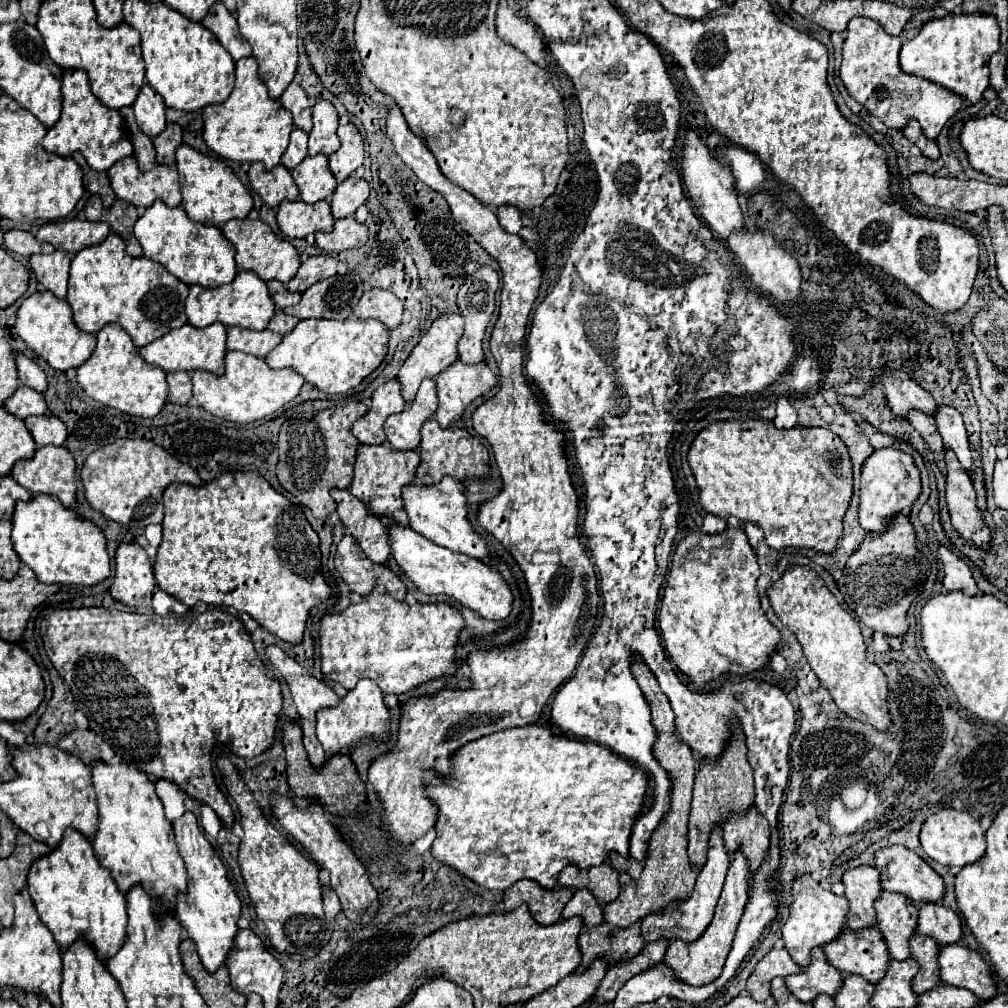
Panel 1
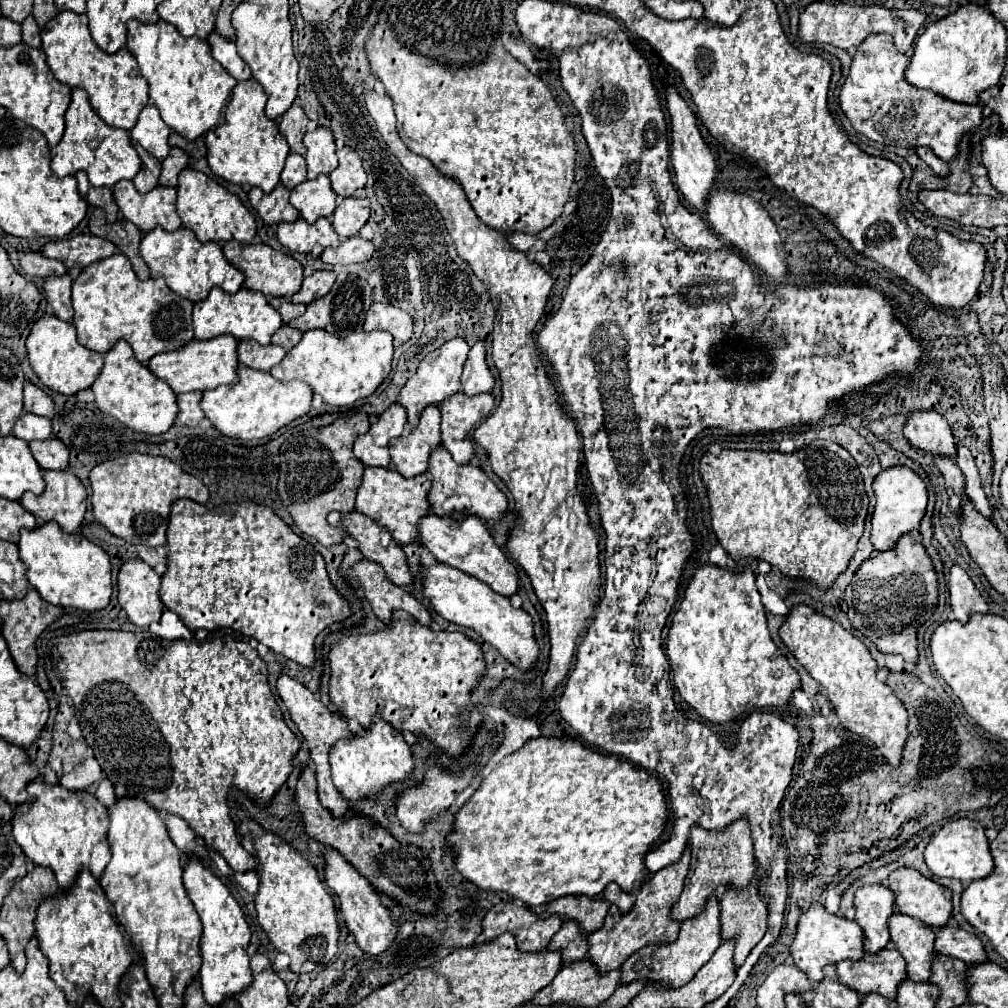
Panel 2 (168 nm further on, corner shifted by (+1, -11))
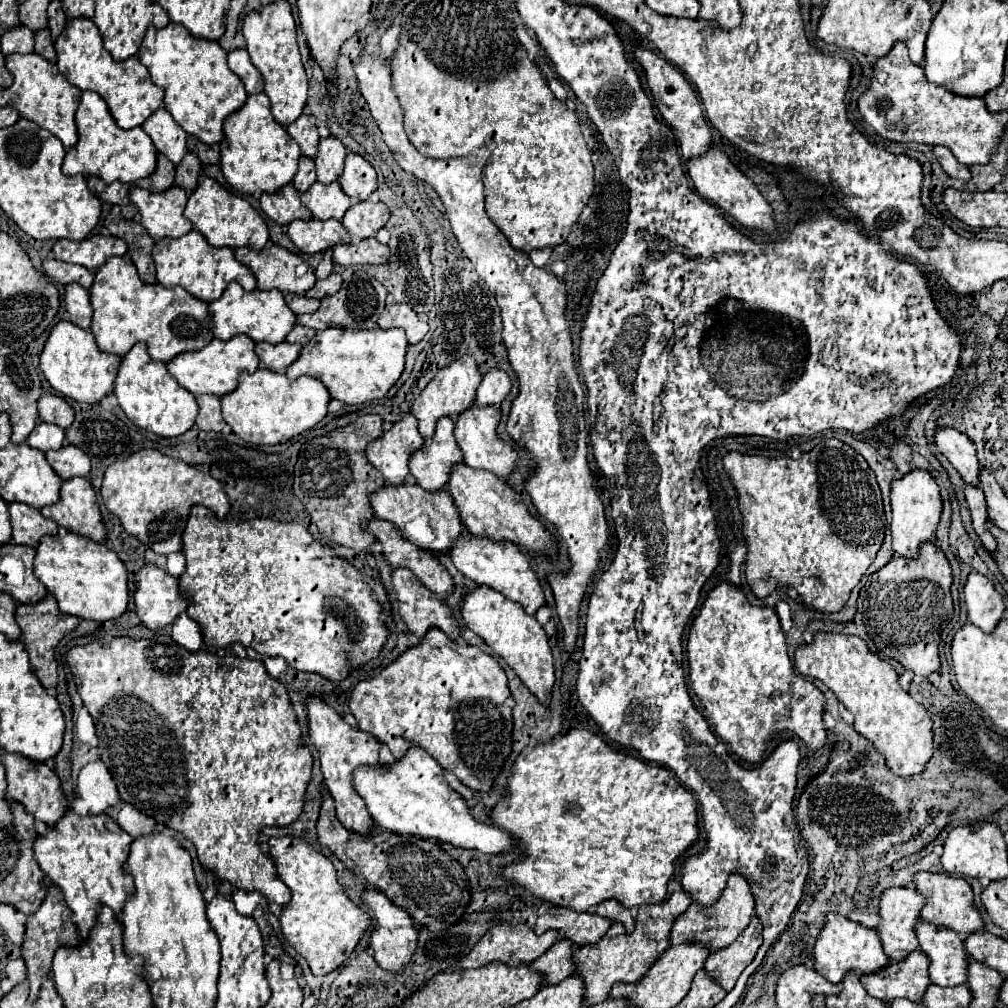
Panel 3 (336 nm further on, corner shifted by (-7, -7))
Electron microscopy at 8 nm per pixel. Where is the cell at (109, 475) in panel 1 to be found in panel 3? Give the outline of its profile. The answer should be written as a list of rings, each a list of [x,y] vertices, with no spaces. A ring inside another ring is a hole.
[[[142,449],[124,461],[112,463],[104,475],[102,499],[122,521],[124,529],[158,555],[182,551],[182,531],[186,527],[190,507],[204,505],[212,509],[218,519],[224,519],[230,513],[228,495],[214,477],[180,459],[166,457],[156,449]]]

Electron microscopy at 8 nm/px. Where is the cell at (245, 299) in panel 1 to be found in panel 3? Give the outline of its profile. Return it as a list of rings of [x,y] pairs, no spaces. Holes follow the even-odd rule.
[[[230,283],[220,299],[210,303],[210,315],[214,321],[214,337],[228,341],[234,335],[248,335],[252,341],[282,343],[296,325],[296,315],[288,309],[280,291],[244,291],[238,283]]]

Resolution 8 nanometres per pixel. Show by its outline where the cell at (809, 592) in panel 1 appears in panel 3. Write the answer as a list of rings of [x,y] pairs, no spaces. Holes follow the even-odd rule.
[[[816,633],[812,645],[798,647],[794,661],[804,677],[822,681],[838,701],[854,713],[854,729],[884,755],[894,775],[912,777],[926,769],[930,755],[934,755],[932,719],[924,707],[900,687],[894,667],[870,653],[860,637]]]

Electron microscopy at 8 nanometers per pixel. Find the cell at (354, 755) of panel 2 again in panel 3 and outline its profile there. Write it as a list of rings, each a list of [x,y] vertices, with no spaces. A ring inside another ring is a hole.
[[[410,747],[410,751],[390,767],[360,767],[354,771],[354,787],[366,801],[374,821],[392,833],[436,839],[488,855],[512,851],[512,837],[496,825],[476,821],[462,795],[448,785],[436,759],[420,747]]]

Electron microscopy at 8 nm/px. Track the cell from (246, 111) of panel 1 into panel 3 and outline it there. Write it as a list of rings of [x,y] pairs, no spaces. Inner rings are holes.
[[[266,93],[250,95],[246,105],[226,119],[224,131],[226,135],[220,143],[220,167],[232,189],[244,195],[276,193],[282,185],[292,183],[302,153],[286,129],[274,121]]]

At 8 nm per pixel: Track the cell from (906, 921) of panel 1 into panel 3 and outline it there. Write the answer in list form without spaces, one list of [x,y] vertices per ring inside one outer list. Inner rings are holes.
[[[919,919],[915,933],[920,949],[930,957],[930,981],[940,987],[954,987],[966,983],[968,955],[964,949],[964,935],[946,927],[930,925]]]

